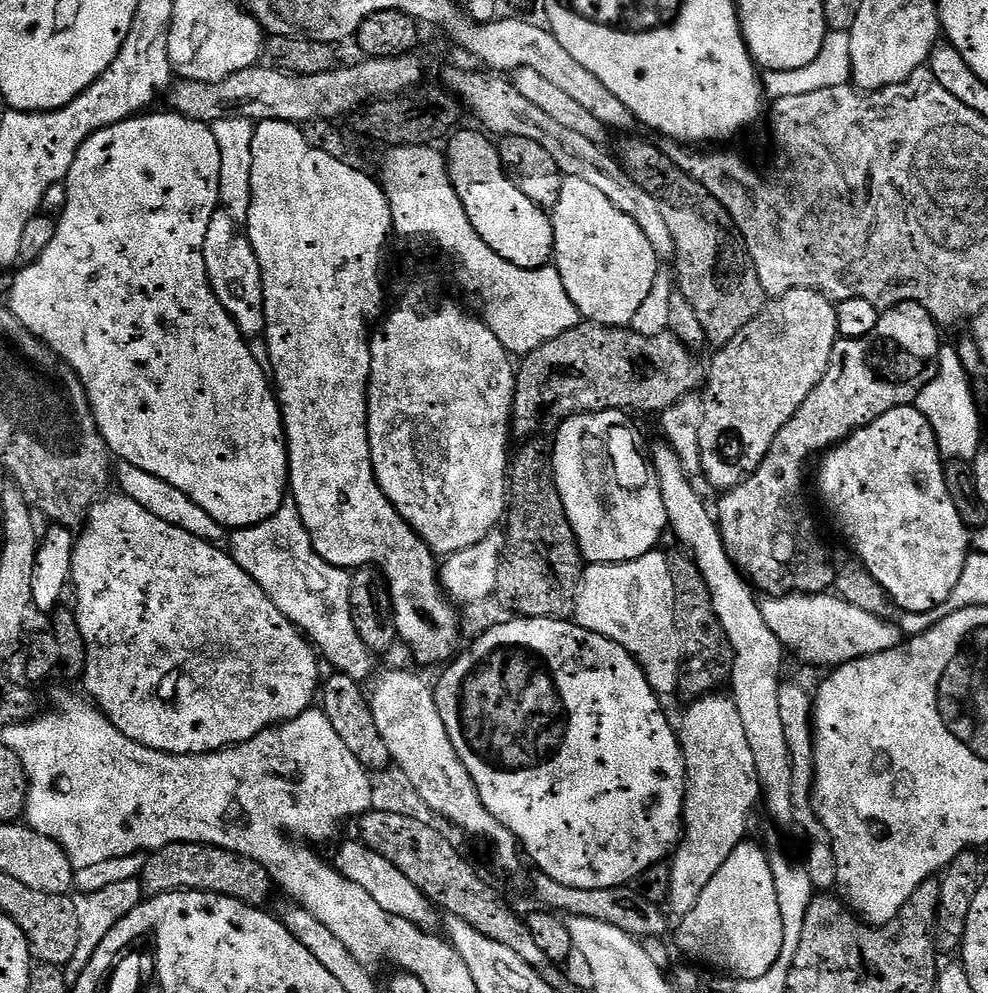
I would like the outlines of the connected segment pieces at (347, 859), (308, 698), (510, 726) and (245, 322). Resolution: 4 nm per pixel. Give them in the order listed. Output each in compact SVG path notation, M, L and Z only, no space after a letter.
M351 843L344 844L337 850L336 859L334 859L336 871L350 882L354 882L354 886L362 886L362 890L366 890L368 899L373 900L376 907L398 918L406 918L411 924L417 924L425 930L435 929L432 927L439 922L441 913L437 905L425 896L423 890L416 886L394 862L390 862L390 858L384 858L382 854L370 850L365 844Z
M112 495L97 500L88 512L87 521L75 541L70 581L71 587L76 587L74 611L88 651L88 666L82 683L88 687L87 695L95 701L109 722L122 734L126 734L126 738L142 746L159 752L170 752L173 756L191 756L219 752L245 743L272 725L294 720L311 709L322 684L321 657L308 637L290 622L290 618L286 618L286 614L282 614L282 610L278 610L278 606L274 606L274 602L270 602L266 590L262 590L262 586L258 586L258 582L254 582L254 578L250 578L250 574L246 574L246 570L234 562L231 554L225 549L223 552L223 547L202 538L194 538L194 534L186 534L186 530L170 526L170 522L162 522L162 518L150 514L146 506L138 506L138 502L128 496Z
M529 616L504 619L508 620L486 629L464 653L461 651L443 669L445 672L440 681L435 682L436 702L446 734L458 758L462 758L462 766L466 766L486 810L516 835L519 847L528 851L529 858L540 867L543 875L554 878L554 882L562 882L562 886L578 886L578 890L606 890L631 885L647 868L667 861L682 839L684 798L688 794L689 779L677 729L660 709L661 697L650 686L640 664L627 650L618 646L618 642L581 628L571 619Z
M217 210L214 218L210 218L204 243L206 274L218 302L222 302L226 314L230 314L240 333L246 338L260 338L264 334L262 274L251 242L243 231L236 232L236 228L238 228L236 219L223 210Z

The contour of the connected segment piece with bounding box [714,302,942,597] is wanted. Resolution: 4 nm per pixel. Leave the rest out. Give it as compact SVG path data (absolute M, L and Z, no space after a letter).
M902 302L894 308L881 311L878 326L874 326L870 334L857 340L837 339L822 382L810 390L806 402L802 402L790 422L778 430L758 470L754 470L738 487L729 488L721 495L724 497L720 505L714 508L714 515L720 525L726 550L737 568L761 593L768 592L764 594L769 597L824 594L835 585L837 565L832 565L832 556L827 546L820 541L816 524L808 513L808 500L804 497L804 467L811 456L819 457L835 448L859 428L882 418L882 414L907 404L915 405L918 394L922 394L936 373L942 347L939 331L941 329L926 309L914 302Z

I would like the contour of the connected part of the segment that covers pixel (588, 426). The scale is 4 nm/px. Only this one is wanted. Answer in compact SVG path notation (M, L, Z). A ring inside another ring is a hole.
M593 412L586 416L571 416L563 426L556 429L554 439L556 439L556 448L551 449L552 465L556 475L556 485L562 498L562 506L566 510L566 518L576 535L576 541L580 547L580 555L584 557L588 564L625 564L627 560L637 560L646 553L653 551L660 540L660 535L666 532L668 528L668 519L666 518L666 506L662 502L662 490L658 486L658 474L652 467L649 449L644 448L644 440L640 437L640 432L628 420L616 420L617 413L611 412Z

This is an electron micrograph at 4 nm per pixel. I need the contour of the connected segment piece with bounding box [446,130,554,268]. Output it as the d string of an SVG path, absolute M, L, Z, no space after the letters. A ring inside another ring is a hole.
M457 131L446 147L448 173L466 210L466 218L470 218L470 226L478 230L478 238L482 238L498 258L506 258L506 262L519 268L545 267L554 256L551 215L530 202L530 198L510 182L500 161L499 147L483 131L475 131Z

